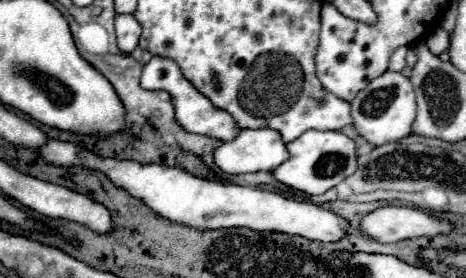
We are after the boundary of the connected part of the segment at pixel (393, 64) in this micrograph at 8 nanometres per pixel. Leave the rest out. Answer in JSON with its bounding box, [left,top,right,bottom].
[389,46,407,72]

